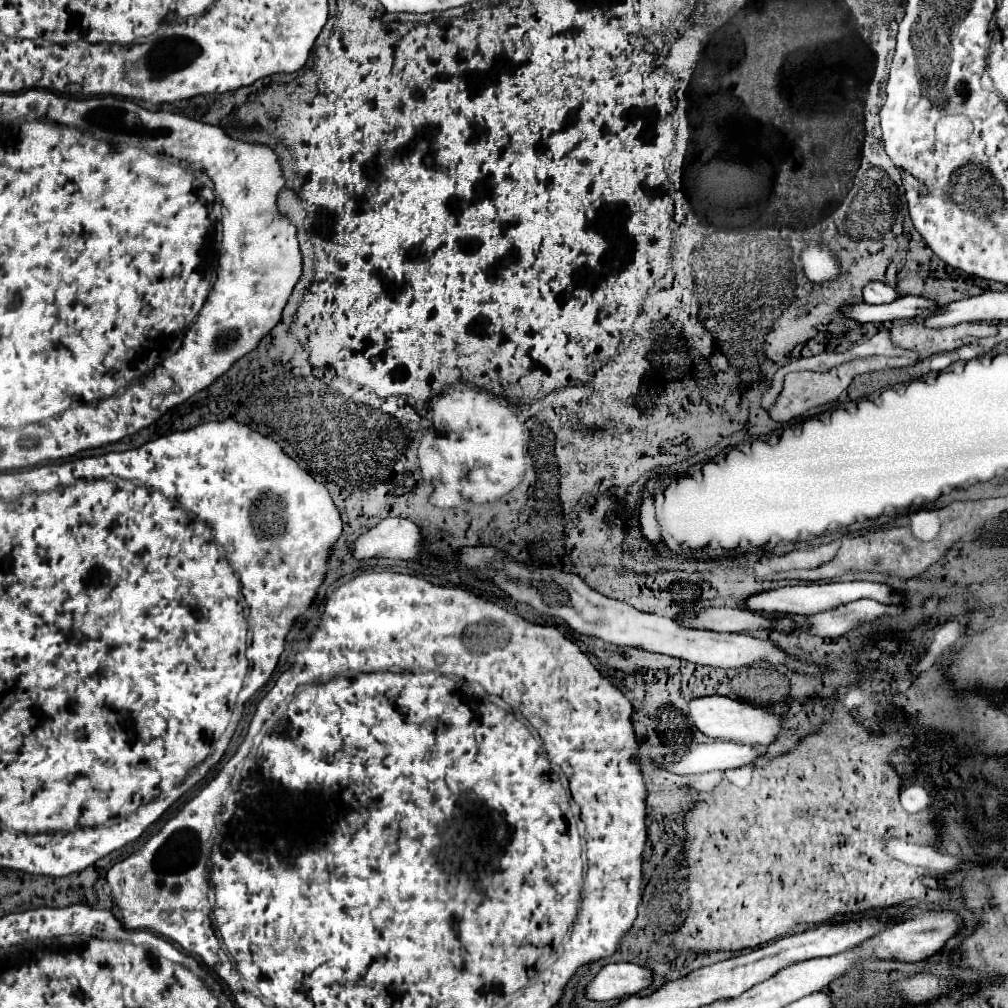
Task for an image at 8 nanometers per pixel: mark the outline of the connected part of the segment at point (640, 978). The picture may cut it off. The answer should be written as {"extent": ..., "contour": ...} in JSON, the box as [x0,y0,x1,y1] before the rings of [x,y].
{"extent":[584,963,650,1001],"contour":[[[608,963],[598,971],[594,981],[588,983],[584,995],[590,1001],[612,1001],[646,989],[650,981],[650,969],[634,963]]]}

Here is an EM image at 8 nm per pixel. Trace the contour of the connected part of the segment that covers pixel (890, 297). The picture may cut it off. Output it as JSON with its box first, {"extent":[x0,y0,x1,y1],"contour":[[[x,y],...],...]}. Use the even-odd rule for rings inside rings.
{"extent":[864,281,898,303],"contour":[[[870,281],[866,287],[864,287],[864,301],[866,303],[890,303],[898,297],[898,293],[894,289],[890,289],[886,283],[880,283],[880,281]]]}

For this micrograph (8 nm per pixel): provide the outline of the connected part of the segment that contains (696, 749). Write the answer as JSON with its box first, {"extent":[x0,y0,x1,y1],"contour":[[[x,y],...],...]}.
{"extent":[654,739,758,773],"contour":[[[714,739],[710,743],[692,743],[692,747],[680,757],[680,761],[672,763],[656,763],[654,765],[670,771],[670,773],[710,773],[710,771],[726,771],[742,765],[758,763],[758,751],[748,745],[740,745],[734,741]]]}

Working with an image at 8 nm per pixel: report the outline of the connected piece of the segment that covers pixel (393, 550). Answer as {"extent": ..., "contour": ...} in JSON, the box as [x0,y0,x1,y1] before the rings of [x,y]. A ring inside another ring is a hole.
{"extent":[354,519,424,561],"contour":[[[382,519],[374,529],[364,533],[354,543],[356,559],[388,557],[416,561],[424,545],[420,529],[408,519]]]}

